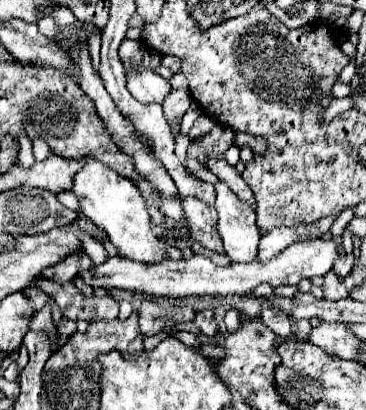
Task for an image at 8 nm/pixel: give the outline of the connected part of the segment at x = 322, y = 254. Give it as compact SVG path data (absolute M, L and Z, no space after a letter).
M309 240L291 244L279 256L265 264L229 264L229 266L215 266L207 256L193 254L189 260L167 260L163 264L139 264L123 258L107 258L99 266L91 266L81 270L77 276L89 284L91 288L121 288L121 290L137 290L151 296L231 296L231 294L247 294L259 284L281 286L281 284L299 284L303 278L323 276L333 268L333 260L341 256L339 244L335 240Z

